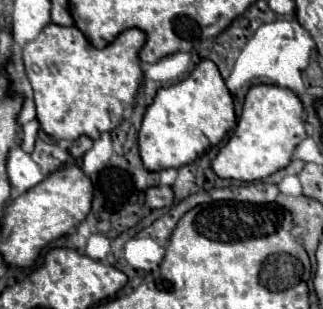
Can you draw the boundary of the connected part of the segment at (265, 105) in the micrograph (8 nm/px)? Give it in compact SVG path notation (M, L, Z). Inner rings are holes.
M252 85L246 93L244 109L234 135L212 161L216 175L224 179L256 181L276 173L278 169L284 169L292 161L296 145L306 137L302 113L302 101L294 91L278 85Z

